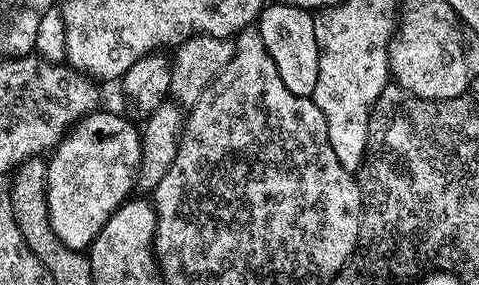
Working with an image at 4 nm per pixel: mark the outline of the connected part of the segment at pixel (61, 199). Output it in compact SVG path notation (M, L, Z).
M105 110L92 111L74 124L49 153L46 165L48 218L56 238L60 238L64 246L89 249L96 234L104 230L104 222L108 222L110 215L126 203L130 190L135 189L136 173L142 161L142 137L136 124L134 128L133 122L126 119L125 115L117 116Z

